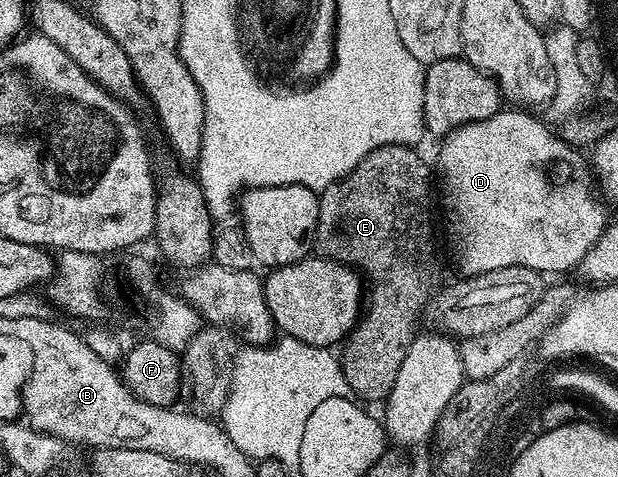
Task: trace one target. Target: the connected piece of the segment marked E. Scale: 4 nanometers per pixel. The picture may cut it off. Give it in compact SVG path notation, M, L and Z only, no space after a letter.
M384 146L374 148L365 156L358 165L353 168L345 178L339 178L334 184L330 184L326 189L319 191L320 207L318 208L318 220L316 221L316 231L312 234L312 246L315 253L322 258L329 258L331 262L341 262L344 266L350 266L353 270L362 275L366 283L367 297L362 302L362 313L358 319L358 325L348 335L343 343L344 354L339 355L340 367L346 376L346 384L350 384L353 395L357 399L365 398L368 402L379 403L387 399L388 393L394 388L394 380L398 376L398 368L402 368L402 360L406 356L406 348L410 348L412 339L418 333L416 321L422 318L425 313L428 299L432 297L437 289L436 283L436 242L432 239L432 206L428 203L428 189L433 189L434 178L428 175L428 166L420 159L419 149L411 146Z

